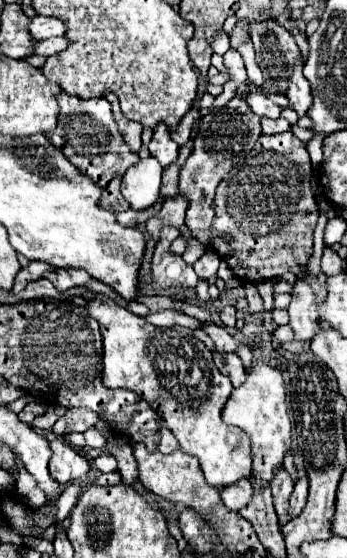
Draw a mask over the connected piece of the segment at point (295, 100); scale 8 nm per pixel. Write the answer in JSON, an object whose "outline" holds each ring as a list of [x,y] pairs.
{"outline":[[[298,60],[298,66],[294,66],[294,74],[290,78],[290,88],[288,88],[288,100],[290,108],[298,116],[306,116],[310,106],[312,106],[312,94],[310,94],[310,84],[306,82],[302,74],[302,60]]]}

